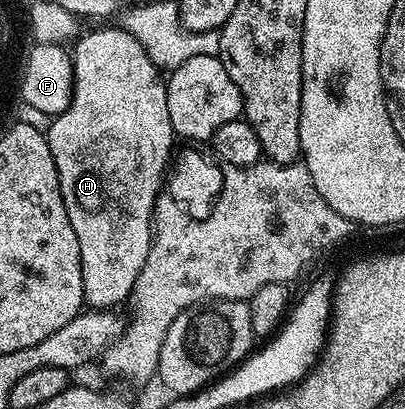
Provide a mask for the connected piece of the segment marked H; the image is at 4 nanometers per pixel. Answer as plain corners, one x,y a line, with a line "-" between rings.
98,25
95,31
90,31
87,35
82,35
78,39
78,44
72,48
72,58
74,65
74,88
73,95
71,97
70,104
63,112
53,116
49,120
48,126
45,128
44,134
48,141
48,149
52,149
52,161
56,161
56,173
60,177
60,189
62,190
62,196
64,197
64,205
68,209
68,221
72,221
72,229
76,229
76,241
80,241
80,261
82,262
82,298
85,306
90,309
114,309
119,305
117,303
125,304
127,300
134,294
134,286
136,285
136,277
140,277
140,269
144,269
144,261
148,257
148,249
150,248
150,242
154,239
154,206
158,200
160,192
164,187
164,176
168,171
168,164
172,159
172,152
174,143
176,144
176,136
172,129
172,121
168,121
168,97
166,96
166,79
163,72
158,68
153,61
148,57
148,53
144,53
144,45
140,45
140,41
136,37
132,37
132,33
123,31
121,26
114,25
114,27
104,27
108,25

